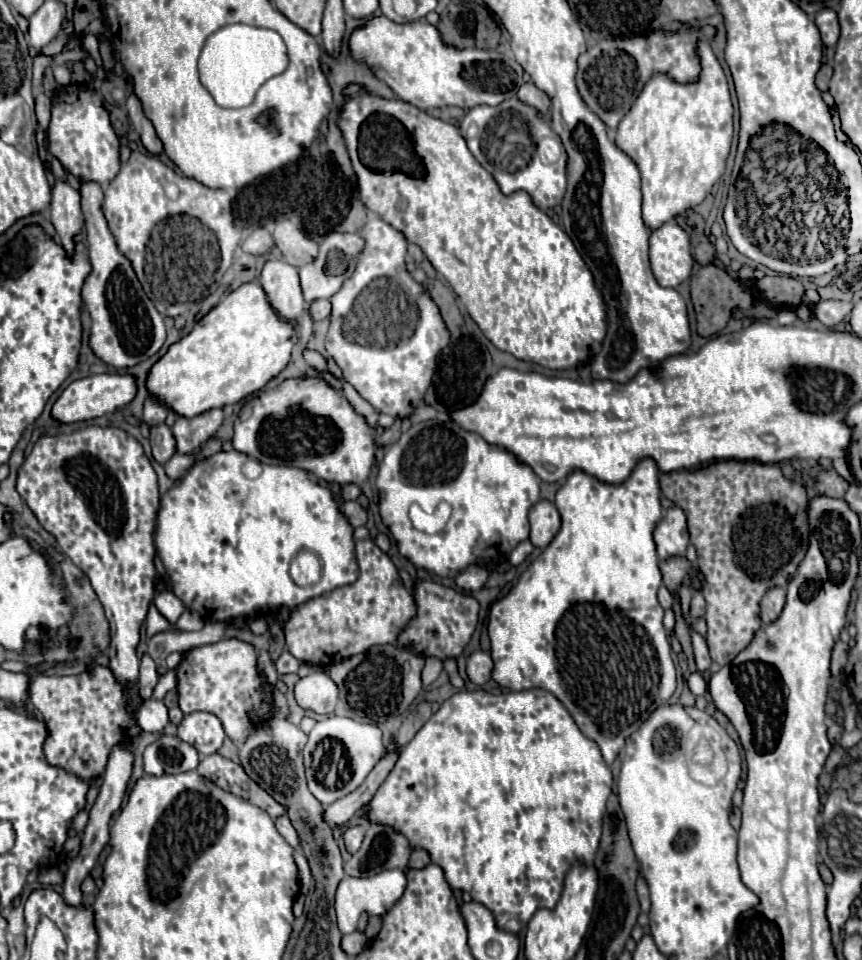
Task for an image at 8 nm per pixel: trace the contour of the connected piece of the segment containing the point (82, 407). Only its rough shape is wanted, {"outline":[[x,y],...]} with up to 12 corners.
{"outline":[[132,374],[74,380],[56,400],[60,422],[122,410],[136,398]]}

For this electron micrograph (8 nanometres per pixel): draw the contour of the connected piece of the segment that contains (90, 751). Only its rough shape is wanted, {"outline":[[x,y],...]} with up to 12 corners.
{"outline":[[106,666],[34,676],[28,698],[46,760],[94,780],[124,730],[124,688]]}

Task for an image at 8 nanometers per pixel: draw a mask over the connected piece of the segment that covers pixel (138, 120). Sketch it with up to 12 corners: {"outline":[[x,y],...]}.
{"outline":[[134,94],[126,100],[126,110],[142,144],[152,154],[162,152],[152,122],[146,118]]}

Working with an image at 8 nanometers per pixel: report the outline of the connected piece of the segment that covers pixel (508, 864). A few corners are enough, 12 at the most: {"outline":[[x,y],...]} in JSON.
{"outline":[[542,688],[454,694],[364,810],[516,934],[612,772]]}

